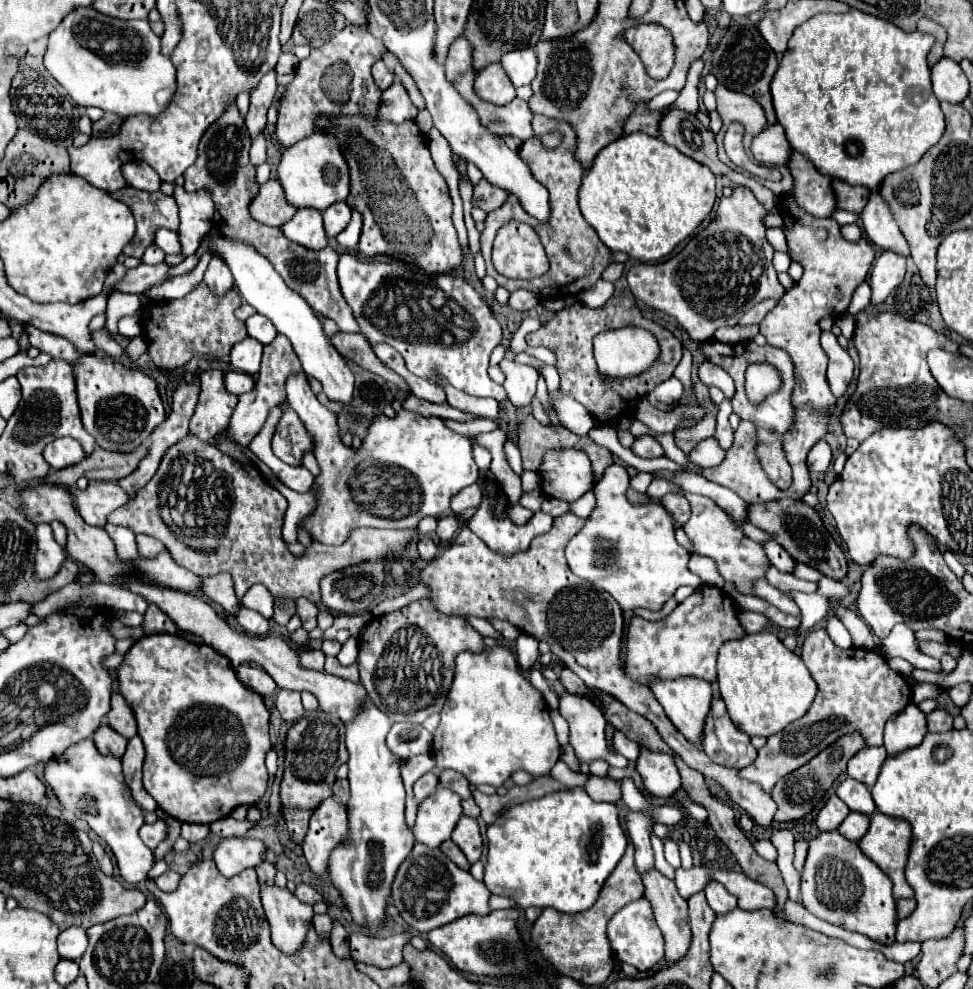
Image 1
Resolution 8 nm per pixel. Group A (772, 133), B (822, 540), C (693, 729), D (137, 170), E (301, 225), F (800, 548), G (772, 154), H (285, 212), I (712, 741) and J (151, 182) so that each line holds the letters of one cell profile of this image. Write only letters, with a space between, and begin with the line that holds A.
A G
B F
C
D J
E
H
I

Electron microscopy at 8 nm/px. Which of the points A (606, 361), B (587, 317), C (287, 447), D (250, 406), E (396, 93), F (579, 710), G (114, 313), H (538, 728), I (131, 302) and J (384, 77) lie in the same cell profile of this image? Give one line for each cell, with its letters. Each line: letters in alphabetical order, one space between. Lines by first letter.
A
B
C
D
E
F
G I
H
J

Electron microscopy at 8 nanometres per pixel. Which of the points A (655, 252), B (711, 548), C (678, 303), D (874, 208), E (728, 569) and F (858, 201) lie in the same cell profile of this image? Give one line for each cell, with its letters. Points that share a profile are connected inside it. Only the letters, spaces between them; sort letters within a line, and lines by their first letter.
A
B E
C
D
F

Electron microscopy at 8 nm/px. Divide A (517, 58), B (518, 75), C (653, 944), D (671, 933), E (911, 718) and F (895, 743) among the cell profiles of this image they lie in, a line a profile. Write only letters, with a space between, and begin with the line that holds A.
A B
C
D
E F

